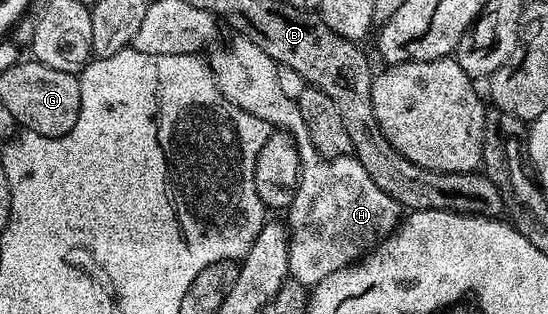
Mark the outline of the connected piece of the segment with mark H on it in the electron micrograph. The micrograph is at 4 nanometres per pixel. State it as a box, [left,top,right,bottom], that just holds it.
[207,33,403,289]

